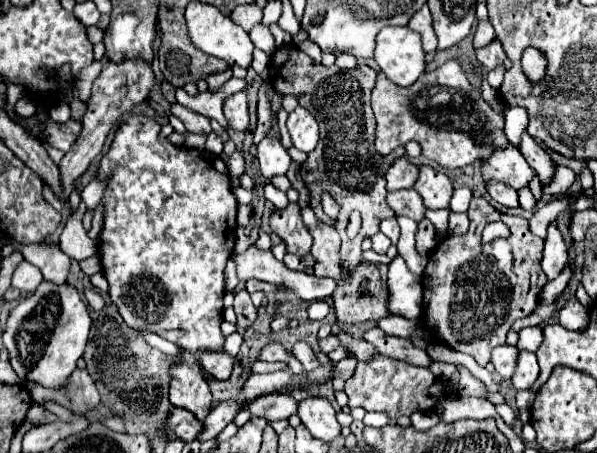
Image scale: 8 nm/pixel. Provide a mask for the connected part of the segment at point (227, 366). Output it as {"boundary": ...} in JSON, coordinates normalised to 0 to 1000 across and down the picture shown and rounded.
{"boundary":[[[375,779],[375,784],[332,784],[332,797],[365,841],[379,841],[389,828],[392,792],[382,779]]]}

